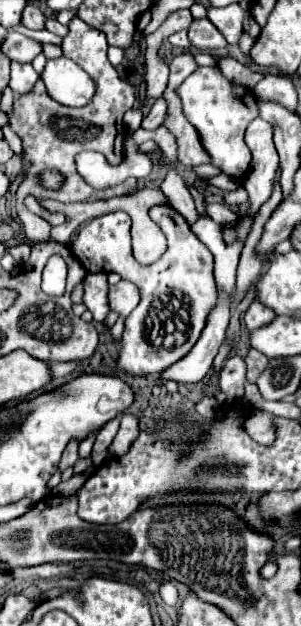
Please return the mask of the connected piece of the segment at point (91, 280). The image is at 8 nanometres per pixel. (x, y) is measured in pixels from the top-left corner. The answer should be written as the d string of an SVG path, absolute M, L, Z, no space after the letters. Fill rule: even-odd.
M86 273L84 277L84 305L94 315L94 321L102 323L108 315L108 281L106 273Z

